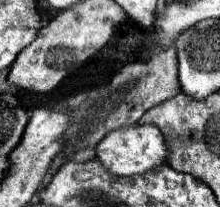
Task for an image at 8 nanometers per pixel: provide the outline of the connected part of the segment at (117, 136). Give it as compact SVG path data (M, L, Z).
M128 125L110 131L98 145L96 145L98 161L118 177L134 177L154 171L168 163L168 145L162 131L156 125Z

